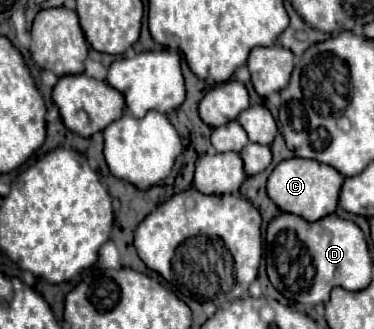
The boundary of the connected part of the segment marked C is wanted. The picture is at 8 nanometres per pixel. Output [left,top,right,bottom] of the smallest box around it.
[268,157,344,221]

